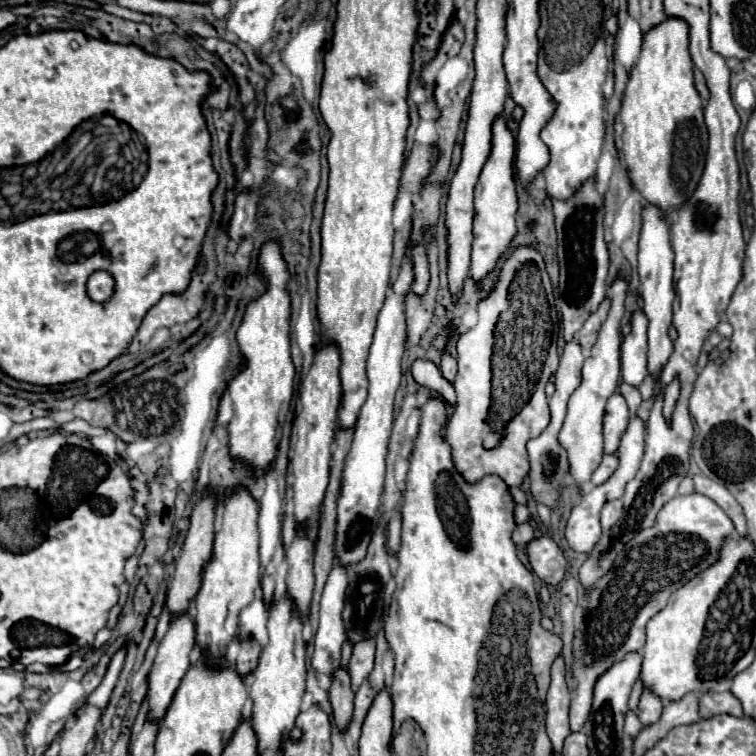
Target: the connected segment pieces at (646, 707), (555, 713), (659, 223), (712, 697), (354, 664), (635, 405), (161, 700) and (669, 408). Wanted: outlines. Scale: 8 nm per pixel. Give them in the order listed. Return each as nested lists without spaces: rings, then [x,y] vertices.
[[[645,690],[645,692],[641,694],[641,700],[639,700],[639,712],[637,712],[639,722],[641,722],[643,726],[655,724],[655,722],[659,720],[661,712],[663,712],[663,702],[661,702],[657,696],[653,696],[649,690]]]
[[[555,658],[551,668],[551,688],[547,692],[547,736],[553,744],[553,752],[561,752],[563,740],[571,734],[569,730],[569,690],[565,684],[563,658]]]
[[[647,206],[643,210],[643,226],[639,240],[639,276],[641,276],[641,298],[643,298],[643,314],[649,320],[649,352],[647,352],[647,370],[659,382],[659,374],[673,354],[673,340],[669,338],[669,328],[673,322],[673,250],[667,230],[665,214],[657,206]]]
[[[705,692],[701,696],[701,708],[699,714],[703,718],[717,716],[717,714],[731,714],[731,716],[743,716],[743,708],[739,700],[731,692]]]
[[[367,638],[361,640],[353,648],[353,656],[349,662],[349,676],[351,676],[351,688],[357,690],[365,682],[365,676],[373,670],[373,660],[375,660],[375,640]]]
[[[621,382],[621,386],[619,386],[619,392],[625,396],[625,400],[627,400],[627,404],[629,404],[629,410],[631,410],[631,414],[637,414],[639,406],[641,406],[641,394],[639,394],[639,390],[637,390],[635,386],[629,386],[629,384]]]
[[[181,614],[181,616],[171,620],[169,630],[167,630],[165,638],[159,644],[151,674],[147,678],[147,682],[149,682],[149,690],[147,690],[149,714],[147,714],[147,718],[149,720],[153,720],[153,722],[161,722],[163,720],[163,716],[165,716],[165,712],[167,712],[167,708],[169,708],[173,696],[175,696],[175,690],[181,684],[181,678],[189,670],[189,656],[191,656],[193,648],[195,648],[195,624],[189,618],[189,614]]]
[[[673,380],[669,386],[663,388],[663,416],[667,424],[671,422],[671,416],[675,412],[677,396],[679,396],[679,380]]]

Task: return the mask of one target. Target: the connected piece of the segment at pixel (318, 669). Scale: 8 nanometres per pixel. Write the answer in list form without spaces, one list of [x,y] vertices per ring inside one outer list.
[[[339,562],[333,564],[333,570],[329,574],[329,580],[325,584],[323,596],[321,596],[321,610],[319,610],[319,630],[315,634],[315,652],[311,658],[311,666],[317,676],[333,678],[333,672],[341,666],[341,646],[345,642],[345,628],[343,628],[343,604],[345,604],[345,590],[347,590],[347,568]]]

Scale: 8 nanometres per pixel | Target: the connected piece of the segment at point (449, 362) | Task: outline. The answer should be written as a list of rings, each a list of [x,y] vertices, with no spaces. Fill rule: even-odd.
[[[445,354],[445,356],[441,358],[441,374],[443,374],[445,380],[449,380],[449,382],[453,384],[453,380],[455,380],[455,376],[457,376],[457,360],[451,358],[449,354]]]

